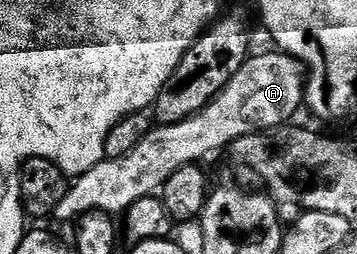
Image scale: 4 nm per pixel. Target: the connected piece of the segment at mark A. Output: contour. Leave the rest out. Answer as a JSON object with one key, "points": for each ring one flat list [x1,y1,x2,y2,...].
{"points":[[283,52,275,53,253,53,242,68,238,68,234,80,230,80,202,112,176,125,157,125,130,156,105,158,90,168,90,172,79,175,69,185,62,204,58,204,55,221,75,223,85,214,95,213,123,216,138,200,163,191,166,180,170,180,178,168,203,163,203,158,219,150,227,151,242,136,262,134,291,123,300,106,302,110,305,105,306,71,297,58]]}

